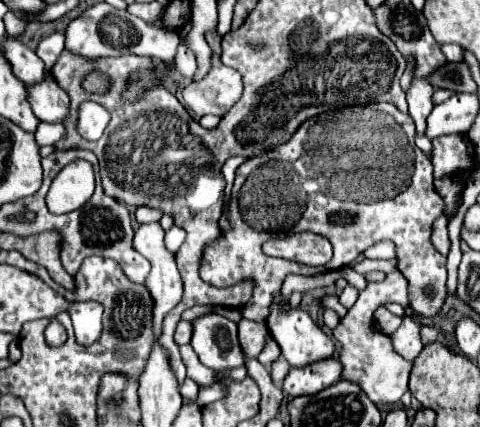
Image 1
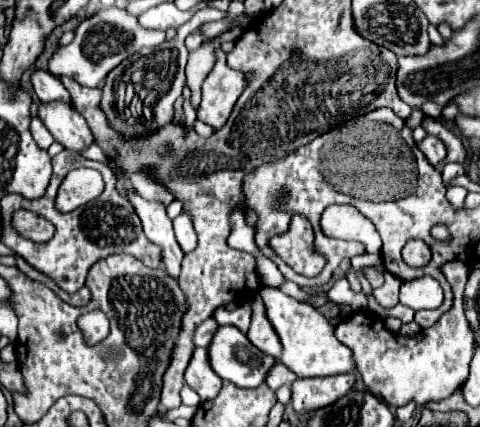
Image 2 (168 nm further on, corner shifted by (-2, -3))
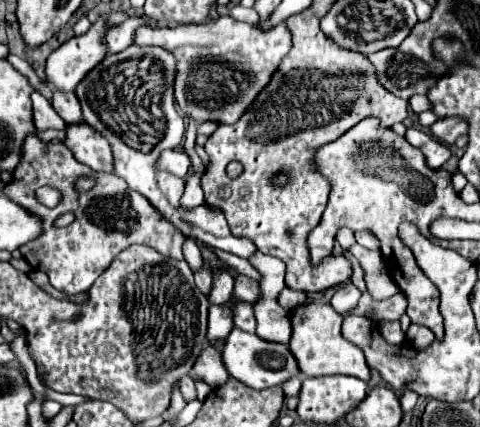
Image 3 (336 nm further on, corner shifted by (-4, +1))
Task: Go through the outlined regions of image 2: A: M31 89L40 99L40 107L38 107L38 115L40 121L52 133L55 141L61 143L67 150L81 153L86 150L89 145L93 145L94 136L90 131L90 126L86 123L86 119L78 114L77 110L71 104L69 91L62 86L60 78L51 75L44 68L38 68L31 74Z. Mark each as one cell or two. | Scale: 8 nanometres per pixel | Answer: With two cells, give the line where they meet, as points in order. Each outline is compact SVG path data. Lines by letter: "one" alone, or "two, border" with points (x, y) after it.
A: two, border (41, 102), (55, 100), (70, 102)

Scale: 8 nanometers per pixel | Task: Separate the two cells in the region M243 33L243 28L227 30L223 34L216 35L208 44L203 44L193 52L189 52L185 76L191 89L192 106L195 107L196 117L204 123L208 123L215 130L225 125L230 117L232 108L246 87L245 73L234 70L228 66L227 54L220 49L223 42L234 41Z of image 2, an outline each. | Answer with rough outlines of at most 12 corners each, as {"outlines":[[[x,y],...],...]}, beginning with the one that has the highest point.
{"outlines":[[[243,28],[216,35],[189,52],[185,76],[192,106],[201,100],[201,85],[214,66],[215,49],[234,41]],[[215,62],[201,85],[196,117],[225,125],[246,87],[245,73]]]}

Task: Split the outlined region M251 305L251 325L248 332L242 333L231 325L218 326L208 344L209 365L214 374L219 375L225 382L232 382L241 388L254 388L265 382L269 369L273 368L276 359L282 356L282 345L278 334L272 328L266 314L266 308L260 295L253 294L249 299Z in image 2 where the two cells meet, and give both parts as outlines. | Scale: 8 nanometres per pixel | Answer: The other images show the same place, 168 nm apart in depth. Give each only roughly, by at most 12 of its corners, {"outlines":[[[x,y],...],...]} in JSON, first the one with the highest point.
{"outlines":[[[258,293],[249,299],[251,325],[245,335],[265,355],[283,348]],[[218,326],[209,365],[225,382],[254,388],[276,358],[237,327]]]}

